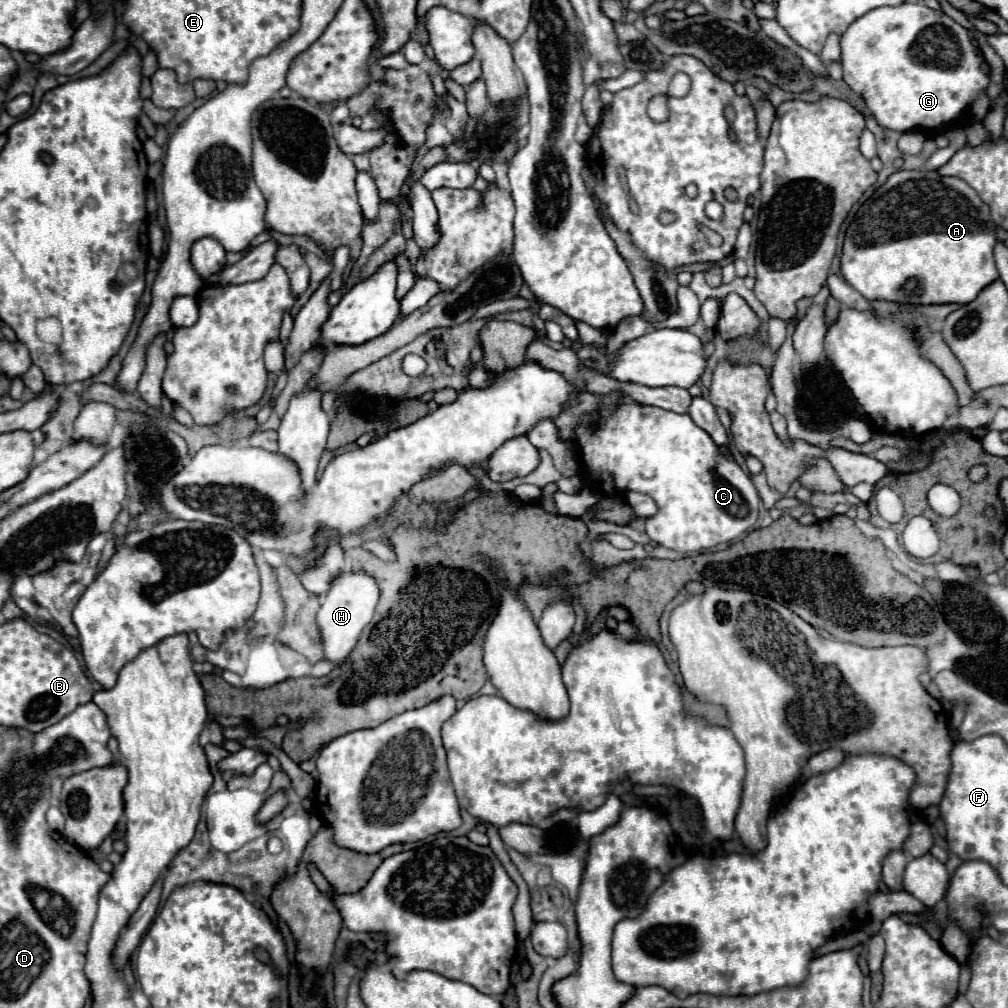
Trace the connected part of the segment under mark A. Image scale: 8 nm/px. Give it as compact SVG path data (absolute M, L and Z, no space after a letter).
M936 170L894 172L856 212L842 248L844 280L866 300L892 300L904 304L968 304L992 280L998 280L994 246L1000 226L992 220L988 204L960 178L940 176Z

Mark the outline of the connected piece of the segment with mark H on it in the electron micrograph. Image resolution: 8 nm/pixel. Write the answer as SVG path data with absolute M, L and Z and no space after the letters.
M344 570L340 576L336 576L336 580L332 582L320 610L318 610L318 628L322 634L322 642L324 642L324 658L332 660L334 664L342 664L346 660L346 656L350 654L350 650L354 648L354 644L358 642L360 632L364 630L364 626L370 624L376 602L378 602L378 584L374 576L368 576L364 570Z

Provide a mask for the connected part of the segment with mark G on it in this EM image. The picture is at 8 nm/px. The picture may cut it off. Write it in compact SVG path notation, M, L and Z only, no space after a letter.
M922 2L870 10L850 24L840 38L840 46L844 82L866 102L876 122L888 130L944 132L964 114L964 110L970 110L980 94L990 86L990 74L982 70L986 60L978 54L978 48L972 44L966 28Z

